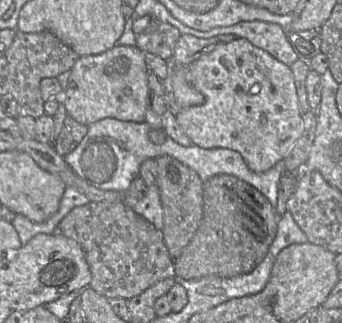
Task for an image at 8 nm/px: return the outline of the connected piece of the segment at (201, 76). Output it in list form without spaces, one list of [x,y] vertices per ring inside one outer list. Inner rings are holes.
[[[237,37],[231,42],[219,44],[214,50],[192,62],[188,66],[187,79],[204,95],[205,102],[203,105],[181,110],[175,118],[191,142],[200,148],[235,150],[242,155],[250,170],[263,173],[276,164],[282,164],[302,135],[302,113],[290,66],[245,38]]]

